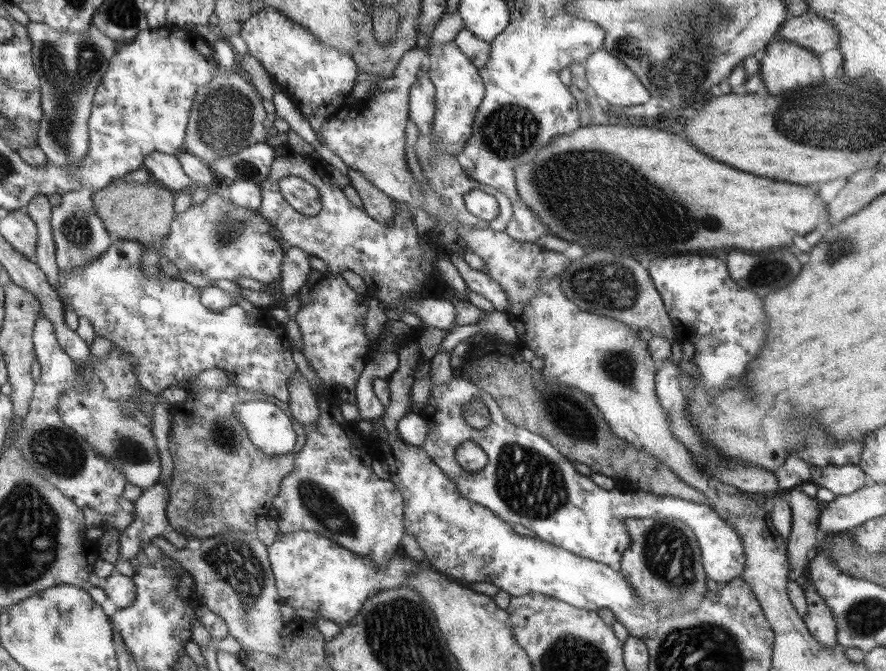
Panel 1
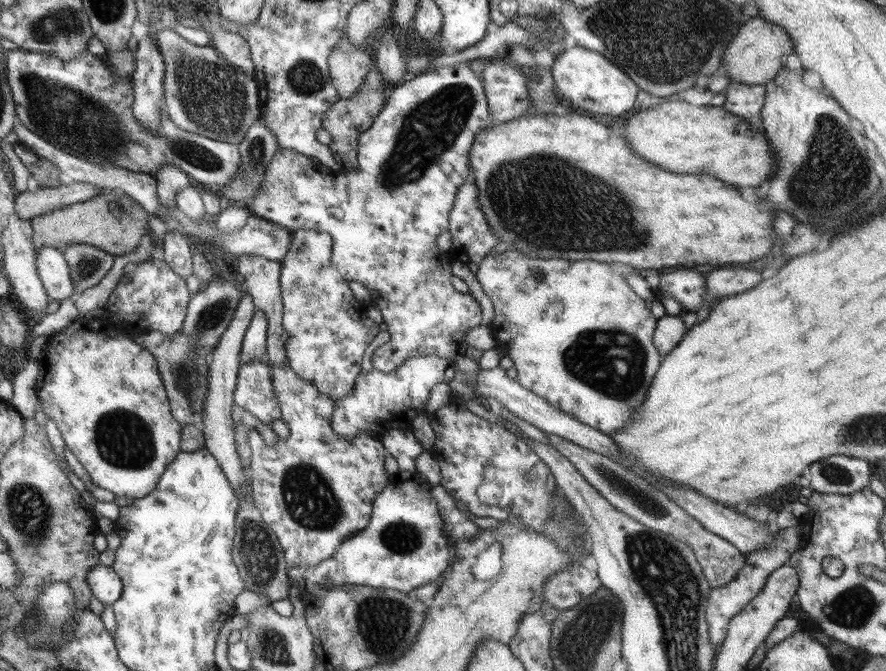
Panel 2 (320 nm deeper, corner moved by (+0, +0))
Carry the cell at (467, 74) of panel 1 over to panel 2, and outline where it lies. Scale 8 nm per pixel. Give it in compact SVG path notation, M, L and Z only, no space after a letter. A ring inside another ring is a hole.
M457 63L450 67L438 67L426 70L424 73L416 75L409 81L403 81L395 88L387 92L387 99L383 104L382 110L377 114L372 126L368 130L360 134L358 138L358 170L354 172L340 172L334 173L332 170L326 169L320 162L313 162L312 158L296 153L296 151L288 151L279 149L270 163L268 169L262 178L261 187L256 191L256 195L250 199L246 208L251 214L258 215L260 218L275 222L291 232L297 230L318 230L318 232L328 232L332 236L332 252L331 262L336 266L340 276L346 281L356 281L363 284L370 293L374 301L377 301L383 316L384 324L387 324L387 332L389 339L386 343L379 346L371 356L372 366L380 372L394 373L400 370L411 354L419 352L420 354L435 354L440 358L456 361L458 357L465 354L468 350L469 344L465 341L467 339L467 332L470 332L475 326L483 326L482 324L482 310L476 301L476 298L470 293L458 292L450 283L452 257L444 253L438 248L437 234L443 230L447 230L449 223L449 214L454 207L455 197L462 186L467 181L470 181L471 171L468 167L468 158L470 158L470 149L476 140L476 136L482 130L490 125L488 120L490 108L485 95L484 81L480 80L478 76L470 69L467 63ZM442 162L447 162L454 169L452 174L444 174L440 169Z

